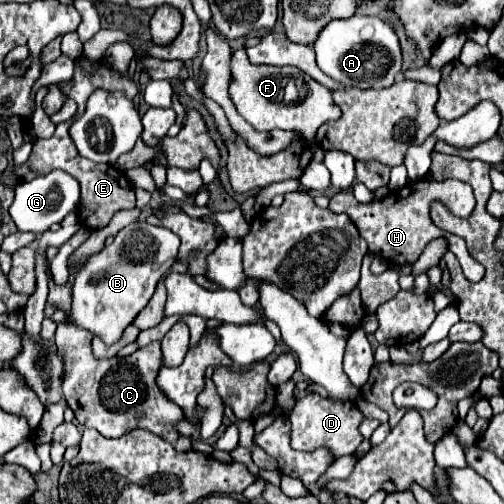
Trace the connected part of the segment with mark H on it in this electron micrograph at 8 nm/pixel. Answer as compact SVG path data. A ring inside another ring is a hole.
M416 180L410 182L406 188L390 192L384 200L376 200L370 204L362 204L354 198L352 190L346 192L338 192L330 198L330 206L328 210L334 214L348 214L352 224L358 228L360 236L368 242L368 250L374 254L382 254L386 260L390 260L392 264L414 264L420 254L424 252L424 248L436 240L436 238L446 238L448 248L454 248L454 254L460 262L463 274L470 282L478 282L484 276L484 266L474 260L470 256L470 252L466 250L466 242L450 232L440 230L432 218L430 218L430 202L432 200L440 200L444 202L450 212L454 212L460 218L470 216L470 212L474 210L474 194L472 188L460 180L444 180L444 182L428 182L428 180Z

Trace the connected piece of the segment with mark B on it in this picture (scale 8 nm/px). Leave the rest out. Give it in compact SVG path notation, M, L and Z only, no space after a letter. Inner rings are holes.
M134 222L120 230L114 242L96 256L90 256L76 276L70 312L74 322L94 332L106 344L116 344L138 312L146 308L164 273L160 272L160 266L170 268L174 264L180 244L180 238L174 232L148 222Z

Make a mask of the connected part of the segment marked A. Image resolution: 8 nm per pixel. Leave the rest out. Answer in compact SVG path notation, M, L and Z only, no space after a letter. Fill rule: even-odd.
M352 16L348 20L332 20L314 42L318 68L332 76L336 82L368 90L388 88L396 82L402 70L402 48L400 40L390 24L376 16Z

